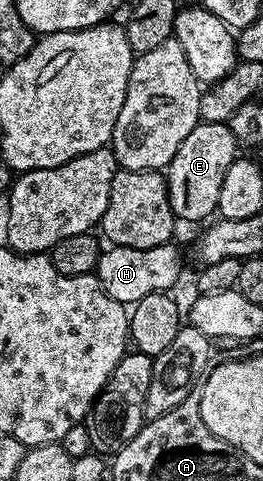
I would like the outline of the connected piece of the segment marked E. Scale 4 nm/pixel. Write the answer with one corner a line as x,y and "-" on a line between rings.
199,122
192,134
180,142
180,150
176,150
172,162
164,169
170,205
179,221
209,221
217,213
224,174
228,174
228,166
239,156
240,149
229,123

